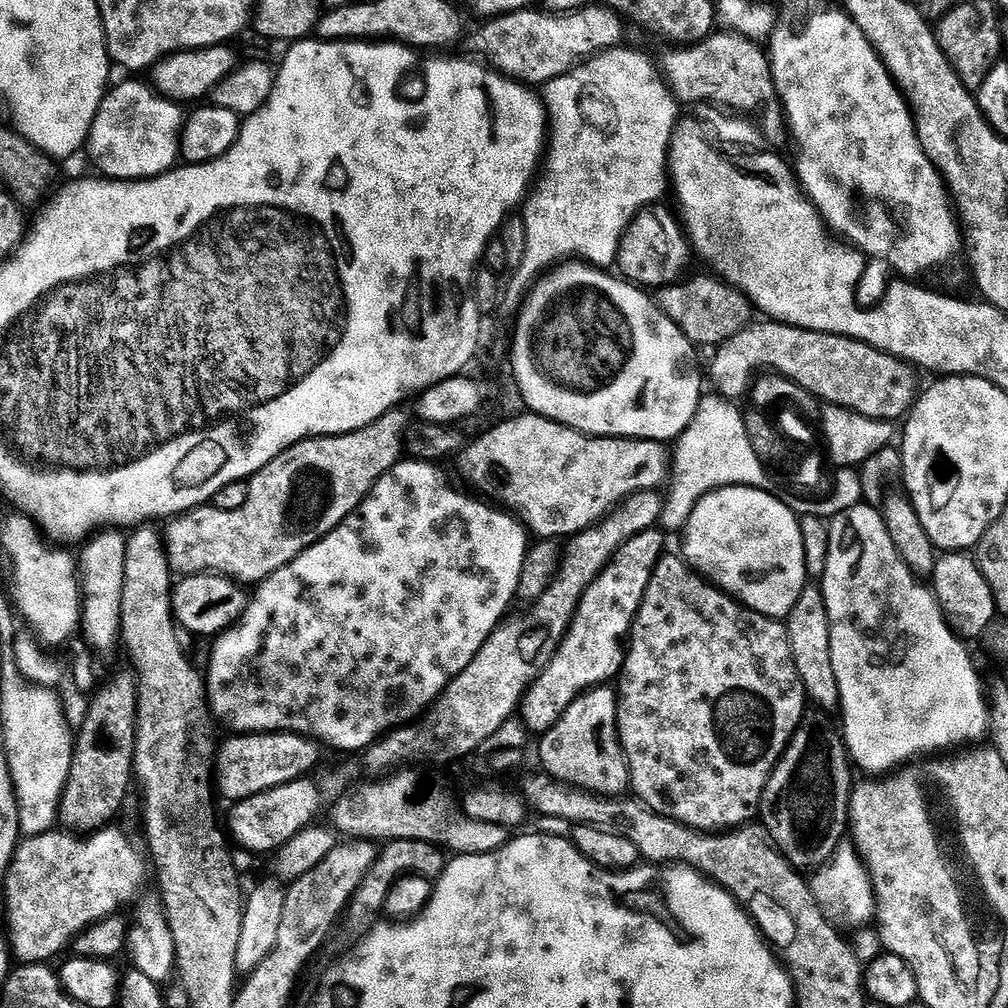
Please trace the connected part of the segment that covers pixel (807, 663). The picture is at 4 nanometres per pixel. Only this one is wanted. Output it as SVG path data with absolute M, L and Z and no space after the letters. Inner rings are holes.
M805 587L798 598L794 610L786 618L788 642L792 647L792 657L798 674L804 683L804 691L816 704L824 708L835 709L840 702L838 682L834 678L834 668L830 662L830 626L828 611L824 606L824 597L819 587Z

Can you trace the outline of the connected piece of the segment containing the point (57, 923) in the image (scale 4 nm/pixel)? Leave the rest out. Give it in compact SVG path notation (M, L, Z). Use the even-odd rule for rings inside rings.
M105 826L89 835L87 838L77 838L75 835L69 834L64 830L51 830L42 833L40 836L29 836L21 839L16 848L16 852L12 856L12 863L8 865L8 875L3 877L4 884L4 908L8 911L8 933L6 939L10 945L10 952L13 957L20 959L21 965L26 964L43 964L52 962L52 959L73 943L80 933L87 933L92 925L100 921L107 921L109 918L115 917L115 912L119 910L123 904L131 905L133 901L141 895L142 887L146 882L146 866L148 867L147 859L142 858L141 854L136 852L135 846L130 842L129 838L123 836L118 829L113 826Z

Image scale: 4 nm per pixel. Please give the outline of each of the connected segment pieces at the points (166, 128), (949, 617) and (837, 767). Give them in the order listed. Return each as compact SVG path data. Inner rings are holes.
M128 78L125 84L109 87L103 102L98 106L91 130L88 131L86 153L92 159L101 177L109 180L150 180L163 172L177 167L180 155L180 132L184 129L186 112L175 100L167 100L147 83L139 84L139 79Z
M964 552L941 555L936 561L936 570L930 579L930 587L952 631L965 642L973 642L972 640L976 639L979 641L997 619L994 594L979 564L971 555Z
M805 722L796 729L792 741L786 746L779 762L772 767L770 778L760 795L758 820L764 823L763 831L767 839L783 853L793 868L797 870L823 868L841 841L845 839L850 828L848 801L852 799L854 787L852 772L854 773L854 768L850 763L843 739L839 735L828 736L827 730L822 725L811 724L811 722Z

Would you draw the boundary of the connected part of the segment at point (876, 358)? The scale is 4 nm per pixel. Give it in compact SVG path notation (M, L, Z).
M779 322L763 323L749 324L737 336L719 346L720 357L712 364L712 376L716 379L715 391L721 397L739 401L738 398L746 392L744 383L749 379L748 384L756 376L755 372L773 368L773 373L804 387L825 405L848 408L870 419L889 422L903 421L911 413L918 399L918 372L907 360L900 360L849 336L811 332Z

